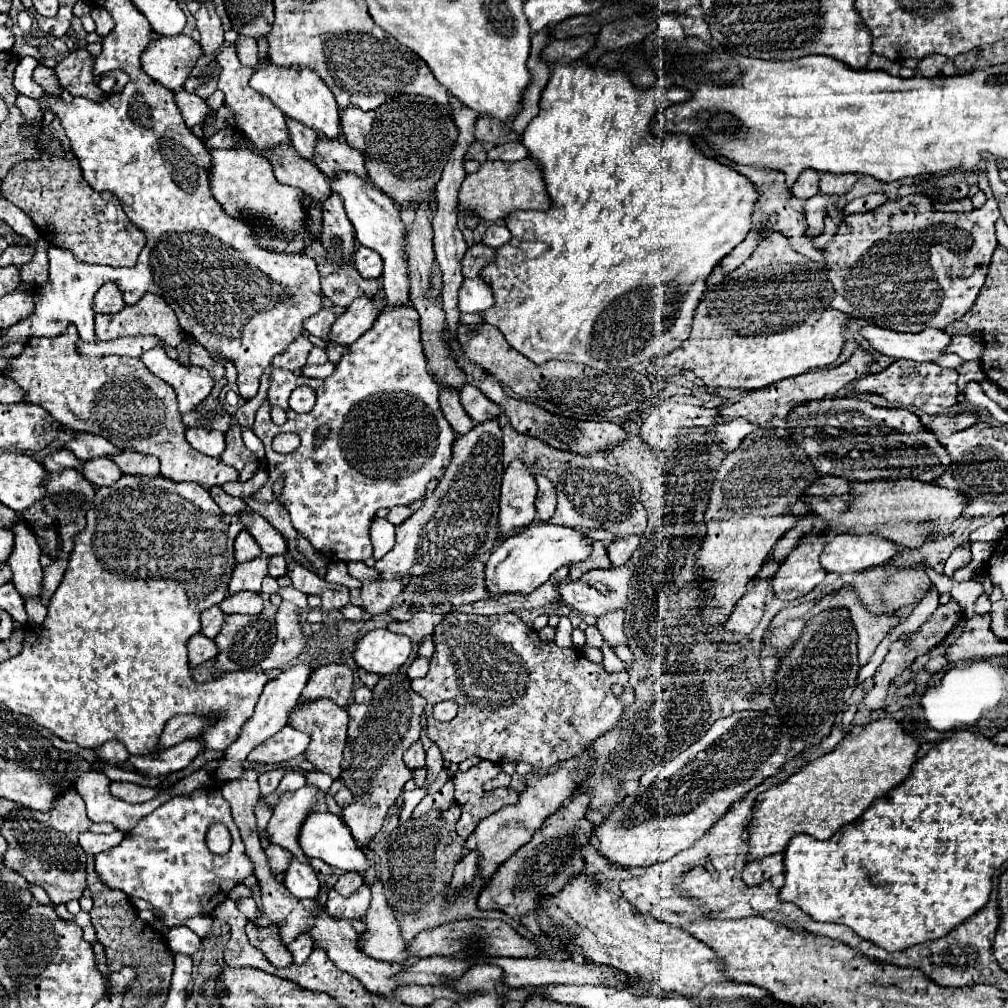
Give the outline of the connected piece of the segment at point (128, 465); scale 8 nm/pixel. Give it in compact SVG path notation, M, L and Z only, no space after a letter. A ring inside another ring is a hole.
M123 450L117 456L111 456L111 460L125 472L125 474L133 474L133 476L149 476L149 478L157 478L161 476L159 472L159 462L153 456L145 456L145 454L137 454L133 450Z

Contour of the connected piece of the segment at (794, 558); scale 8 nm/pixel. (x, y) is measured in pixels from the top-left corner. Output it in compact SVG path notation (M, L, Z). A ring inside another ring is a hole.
M815 536L811 540L797 544L797 548L781 564L775 576L773 590L777 598L793 600L805 596L825 580L827 572L821 570L819 562L823 546L825 546L825 536Z

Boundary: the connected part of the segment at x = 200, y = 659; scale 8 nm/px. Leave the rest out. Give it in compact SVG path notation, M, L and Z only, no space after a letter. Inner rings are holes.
M195 634L187 646L189 646L189 664L193 668L217 656L217 644L211 638L205 638L203 634Z

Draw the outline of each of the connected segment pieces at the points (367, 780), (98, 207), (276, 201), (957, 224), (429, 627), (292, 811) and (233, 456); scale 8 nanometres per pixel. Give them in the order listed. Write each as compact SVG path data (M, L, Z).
M401 672L383 676L373 688L373 704L351 704L349 706L349 736L343 752L343 774L345 786L351 788L355 800L343 808L345 824L361 848L373 838L387 816L387 810L403 792L403 784L411 778L411 772L403 764L405 750L421 736L421 714L425 698L411 690L409 678Z
M19 94L15 106L21 108L29 120L29 124L21 126L21 136L43 142L43 148L37 152L35 160L23 160L11 166L9 174L1 182L1 194L33 220L41 238L57 248L73 252L79 262L127 268L135 266L137 256L145 246L145 234L131 224L115 194L107 190L97 192L87 186L75 156L55 156L49 150L51 140L57 138L47 124L41 124L41 108L35 100Z
M209 148L211 168L209 168L209 188L217 202L229 216L243 218L255 226L255 234L261 240L261 246L299 252L311 242L305 230L305 212L301 204L301 190L277 182L271 162L255 154L249 148Z
M923 194L889 200L871 212L849 214L839 224L837 234L823 246L829 280L835 286L831 306L851 314L853 318L863 318L895 332L921 332L925 328L943 330L973 306L985 282L989 260L997 248L993 226L999 216L995 200L987 200L981 208L961 214L935 210L933 200Z
M421 612L421 614L413 614L413 618L409 622L389 622L389 624L385 624L385 628L395 634L409 636L413 642L423 642L425 636L433 634L437 622L441 622L441 620L443 620L441 614Z
M303 786L295 792L281 794L277 806L273 808L273 816L267 824L269 842L287 848L289 852L293 852L295 858L299 858L299 862L303 860L305 864L311 864L311 858L307 858L299 846L299 832L307 814L313 812L317 792L317 786Z
M233 426L227 434L225 434L225 440L227 440L227 448L225 452L221 454L221 460L229 466L233 466L237 472L239 472L239 480L245 482L249 480L257 468L259 468L259 460L257 456L245 448L243 444L243 438L241 438L241 428L239 426Z

